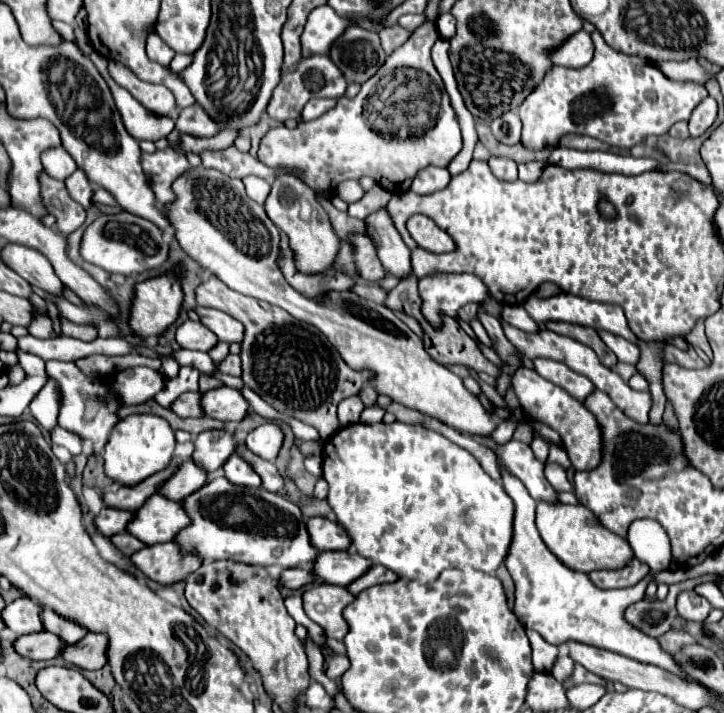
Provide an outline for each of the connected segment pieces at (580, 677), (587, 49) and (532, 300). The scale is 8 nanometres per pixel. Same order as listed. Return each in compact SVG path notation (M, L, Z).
M575 665L575 671L573 671L573 675L571 675L571 679L567 679L565 683L563 683L563 687L569 691L571 687L577 687L577 685L581 685L581 683L593 683L593 685L607 685L607 681L605 679L601 679L601 677L597 677L597 675L593 675L593 673L589 673L583 665Z
M577 31L569 39L565 39L559 47L549 49L547 57L553 65L563 67L583 67L593 59L593 41L589 33Z
M561 292L559 295L542 299L536 296L531 296L523 303L524 309L528 312L531 318L538 324L544 324L547 321L563 321L568 323L577 323L577 325L585 325L585 327L593 327L593 329L605 329L611 331L615 335L625 337L627 341L637 341L637 337L633 335L633 331L627 325L625 313L619 305L609 305L609 303L595 303L583 297L575 297L575 295Z

